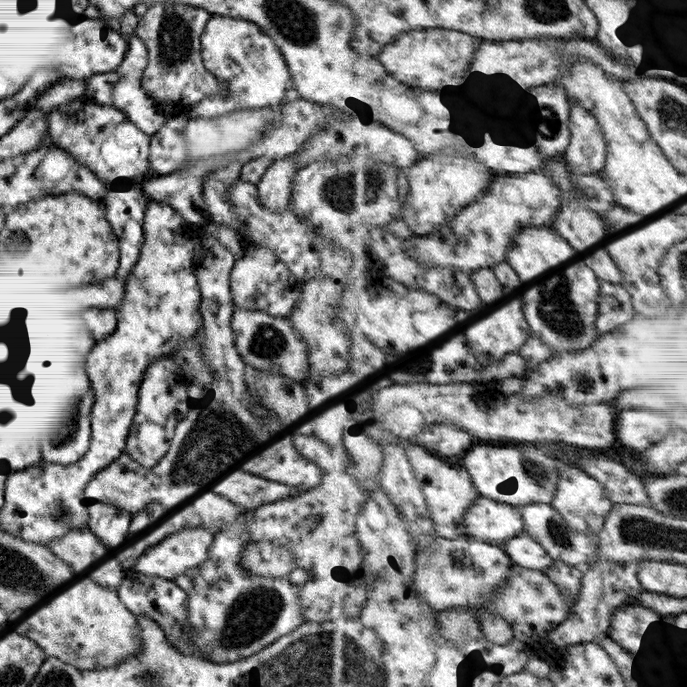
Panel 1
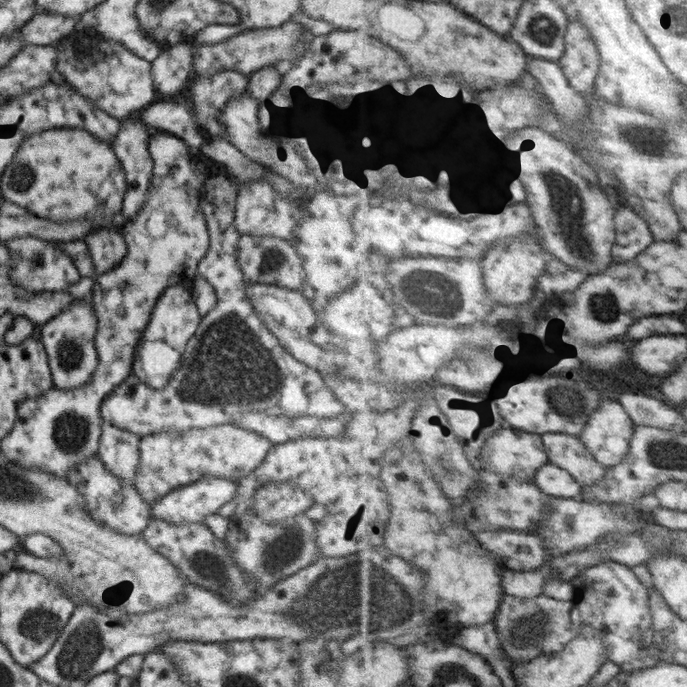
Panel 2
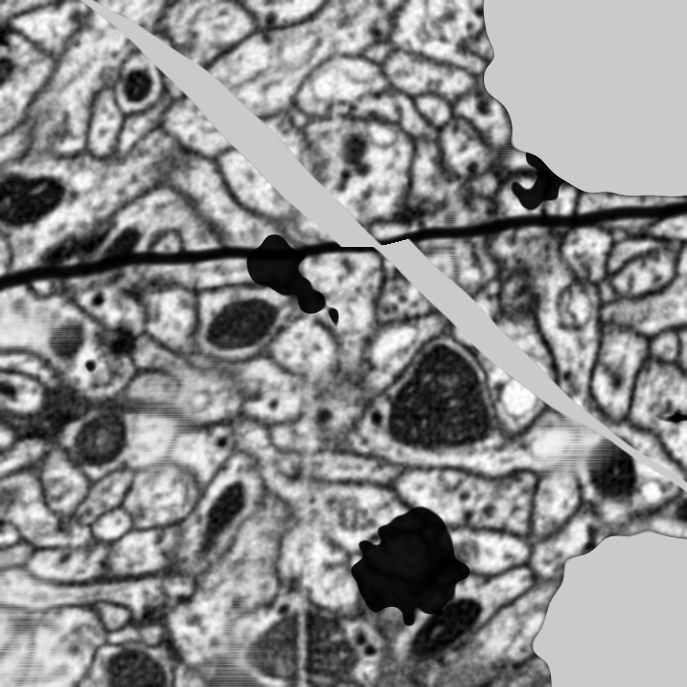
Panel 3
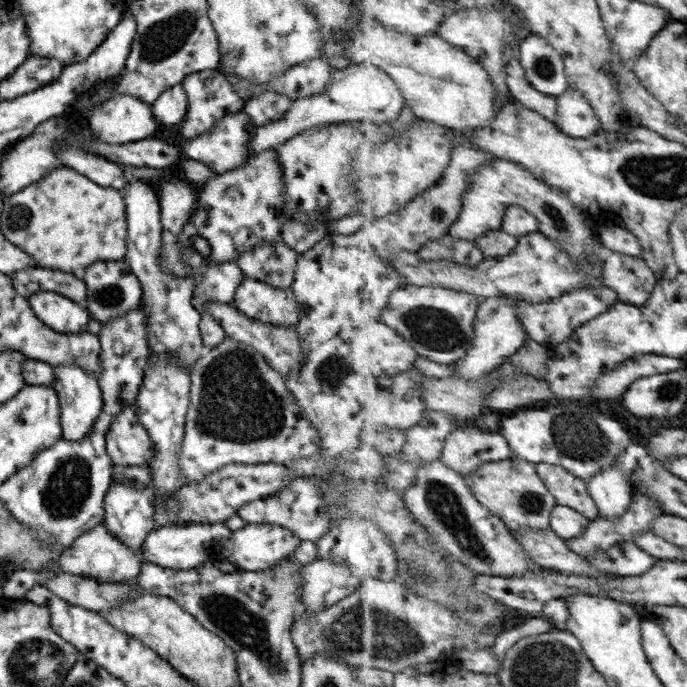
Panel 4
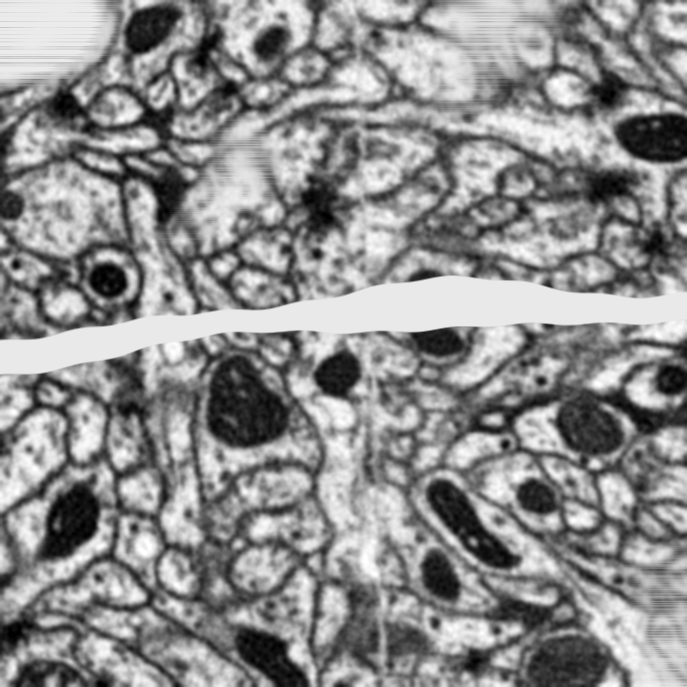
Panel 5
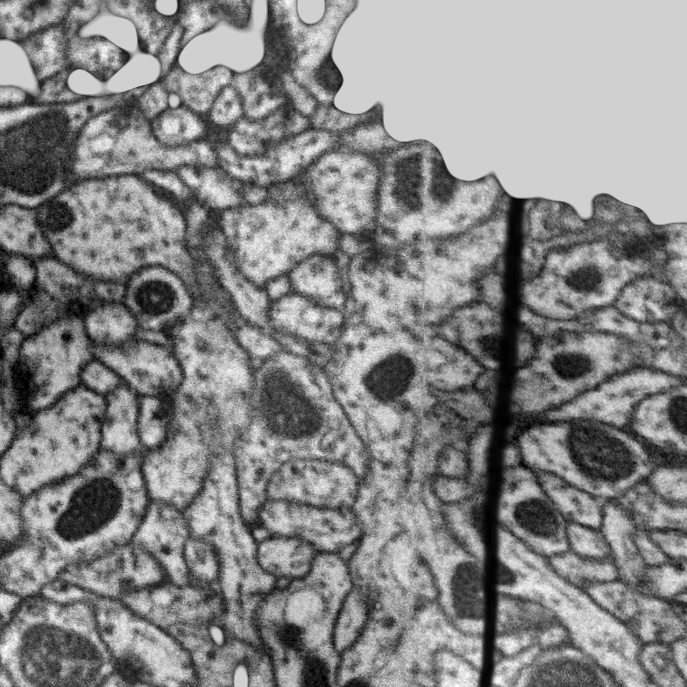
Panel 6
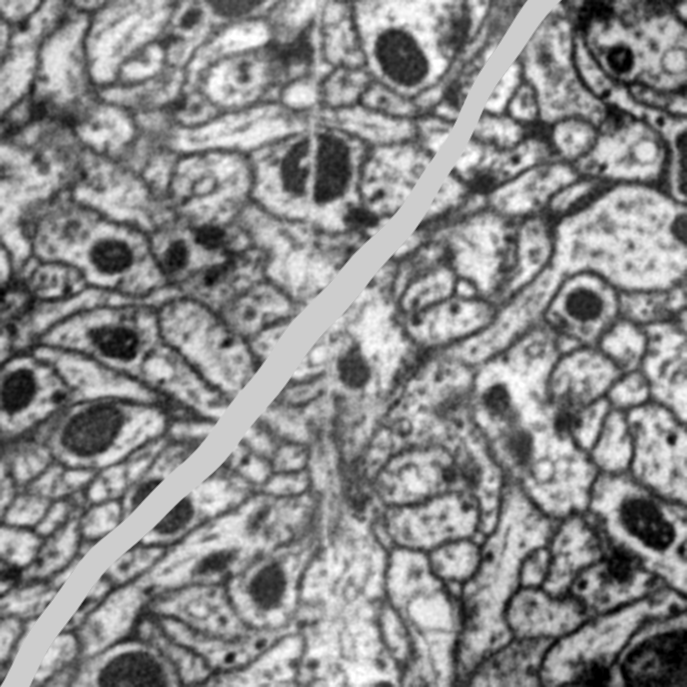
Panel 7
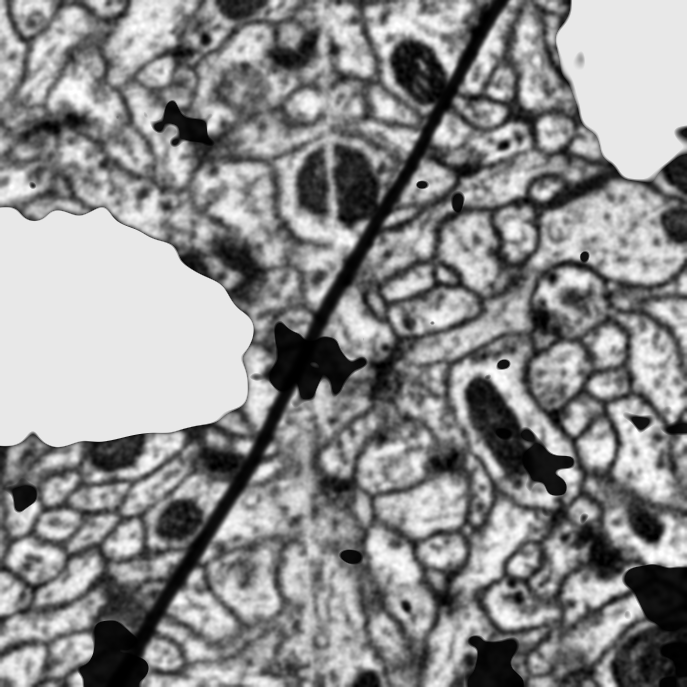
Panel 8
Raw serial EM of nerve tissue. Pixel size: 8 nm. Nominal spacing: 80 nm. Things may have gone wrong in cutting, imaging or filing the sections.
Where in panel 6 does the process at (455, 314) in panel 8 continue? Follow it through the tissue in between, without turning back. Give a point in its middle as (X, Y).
(298, 315)

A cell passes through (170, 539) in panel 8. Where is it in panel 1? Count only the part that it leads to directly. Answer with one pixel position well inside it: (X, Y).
(490, 521)

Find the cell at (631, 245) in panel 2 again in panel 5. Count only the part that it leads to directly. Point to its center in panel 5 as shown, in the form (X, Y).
(630, 248)

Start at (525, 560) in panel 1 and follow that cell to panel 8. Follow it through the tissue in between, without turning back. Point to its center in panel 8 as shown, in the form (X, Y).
(126, 540)

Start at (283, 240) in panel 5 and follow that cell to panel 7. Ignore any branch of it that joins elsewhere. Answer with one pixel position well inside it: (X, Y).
(440, 284)

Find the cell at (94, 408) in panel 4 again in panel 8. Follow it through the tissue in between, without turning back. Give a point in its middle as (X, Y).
(596, 448)

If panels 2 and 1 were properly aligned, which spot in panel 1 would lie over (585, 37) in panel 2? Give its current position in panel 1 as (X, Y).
(586, 130)

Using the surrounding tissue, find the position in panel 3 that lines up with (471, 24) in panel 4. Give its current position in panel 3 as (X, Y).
(228, 19)

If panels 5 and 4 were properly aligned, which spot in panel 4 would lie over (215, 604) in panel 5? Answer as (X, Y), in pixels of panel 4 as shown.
(201, 578)

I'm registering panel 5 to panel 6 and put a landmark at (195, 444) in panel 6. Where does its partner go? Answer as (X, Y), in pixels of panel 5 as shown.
(160, 453)

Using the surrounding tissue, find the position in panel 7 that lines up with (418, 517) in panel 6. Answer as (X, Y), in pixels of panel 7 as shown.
(324, 510)

